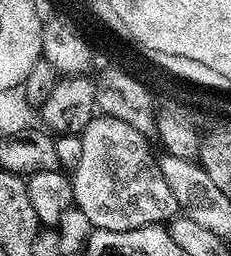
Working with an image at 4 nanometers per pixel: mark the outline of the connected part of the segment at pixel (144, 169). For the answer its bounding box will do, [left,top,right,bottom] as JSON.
[71,114,178,231]

